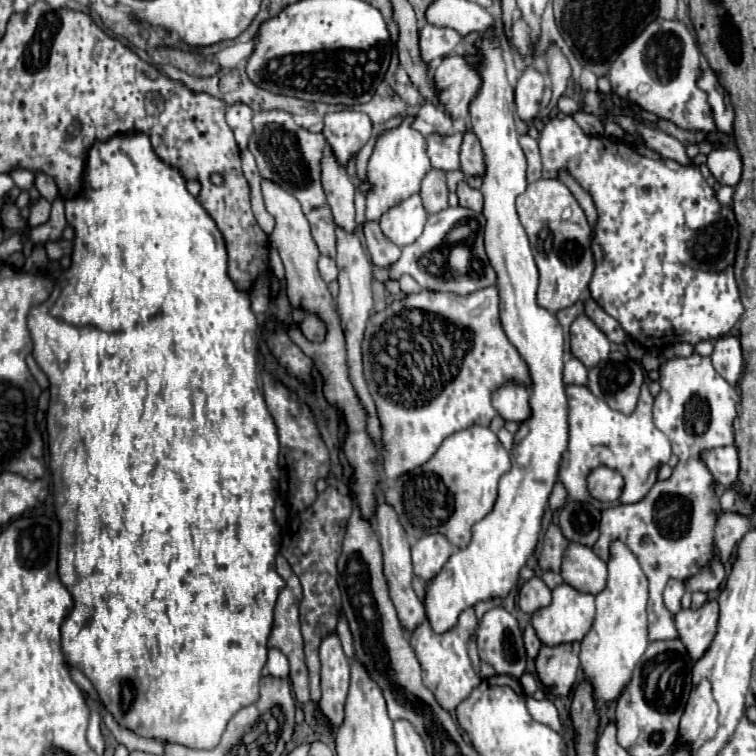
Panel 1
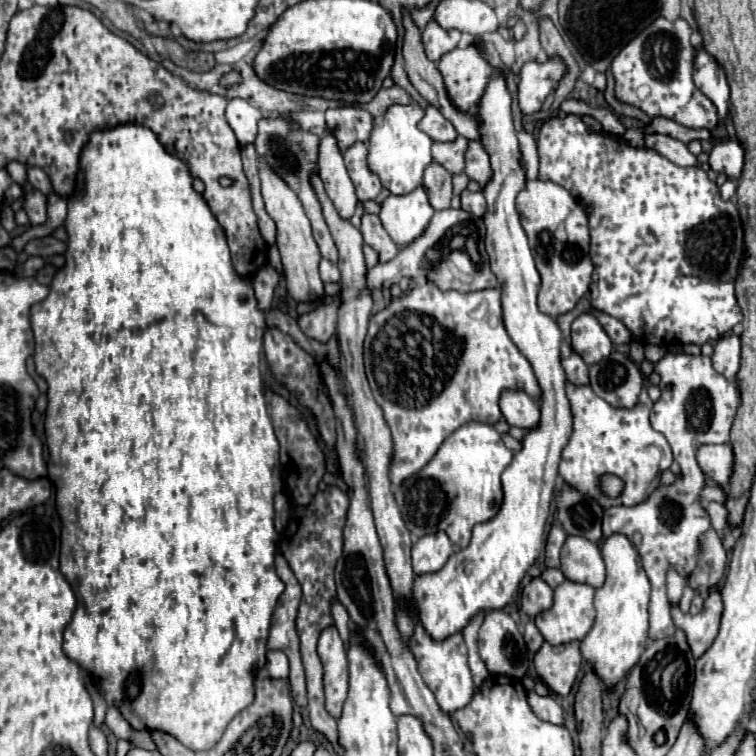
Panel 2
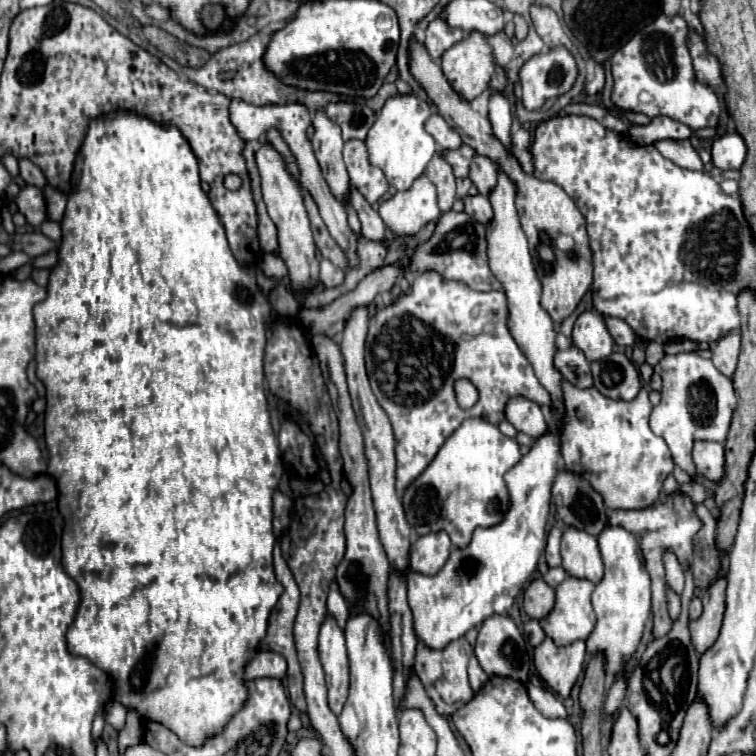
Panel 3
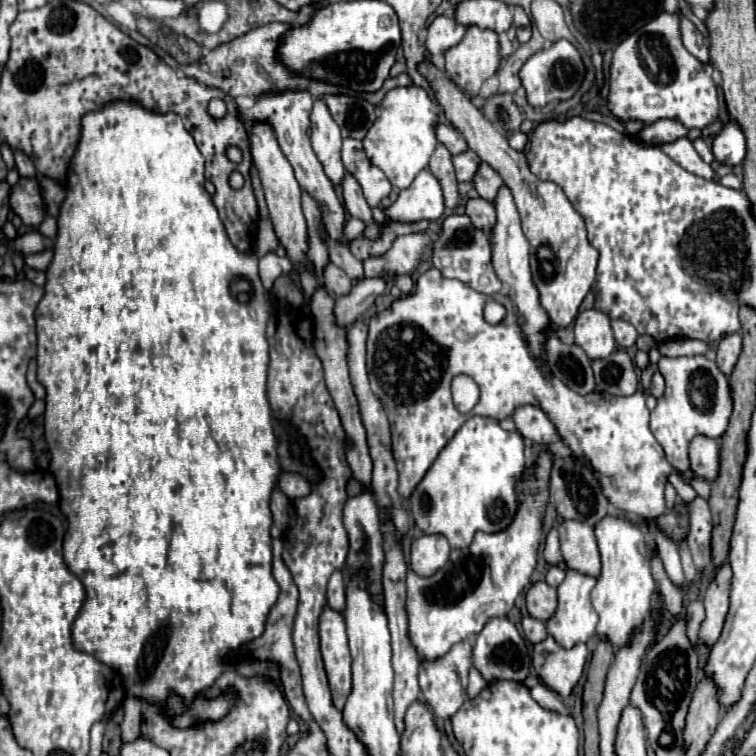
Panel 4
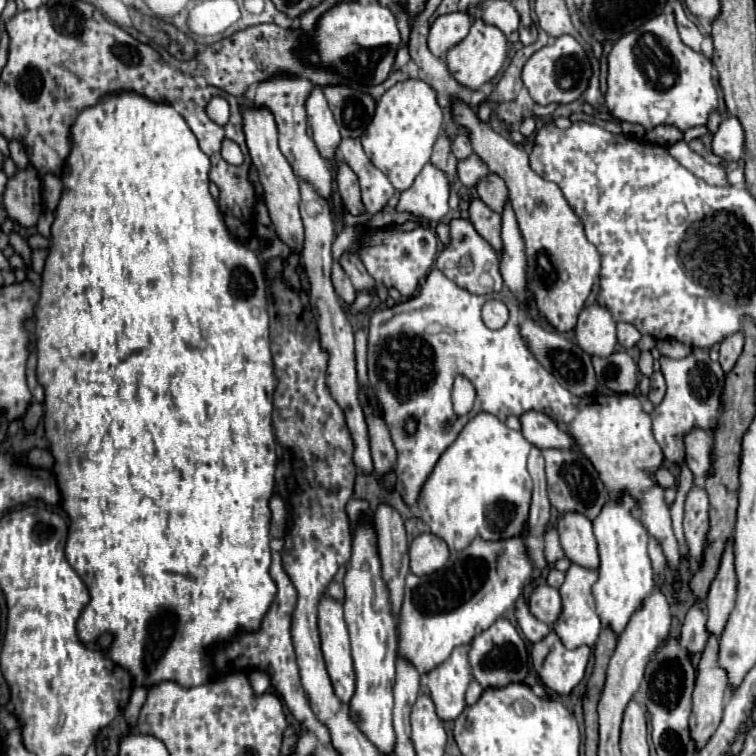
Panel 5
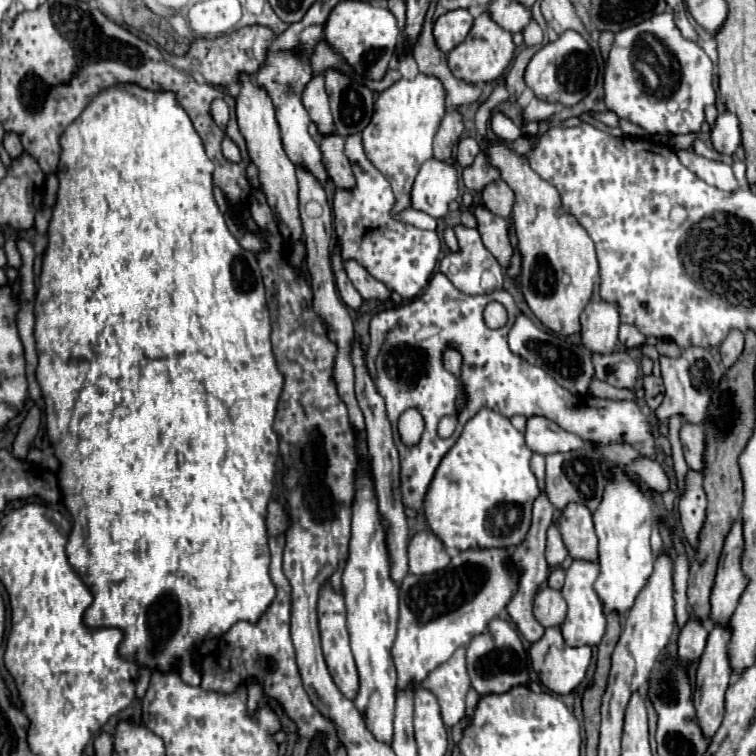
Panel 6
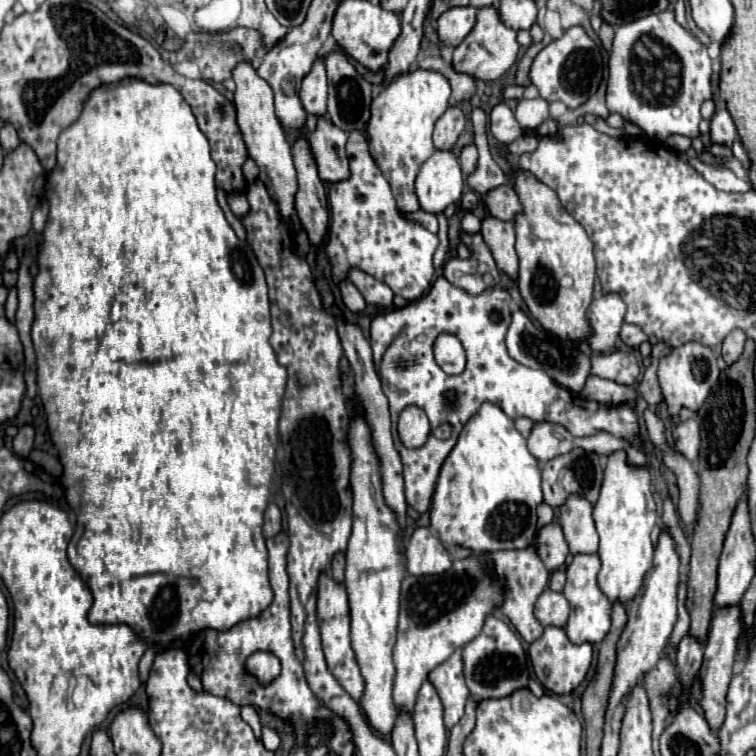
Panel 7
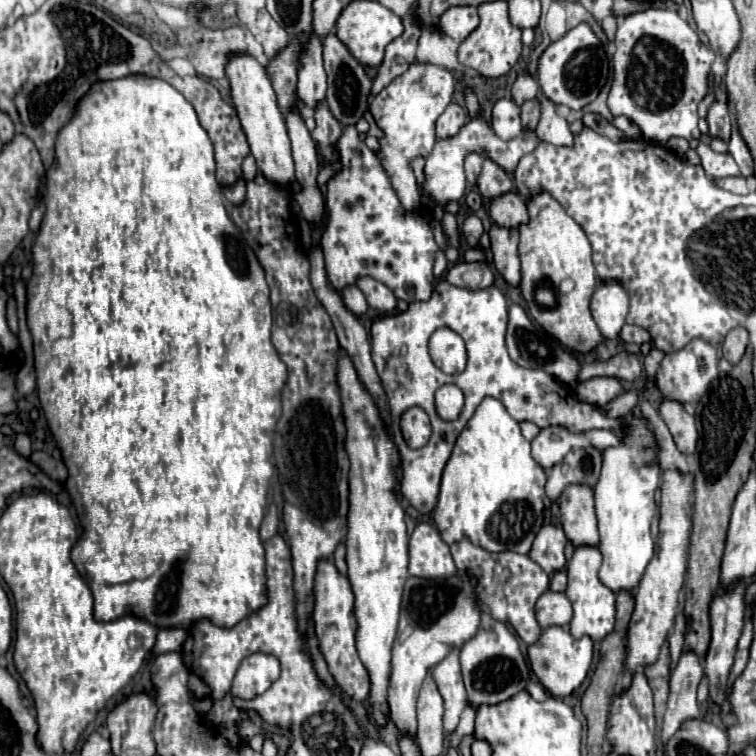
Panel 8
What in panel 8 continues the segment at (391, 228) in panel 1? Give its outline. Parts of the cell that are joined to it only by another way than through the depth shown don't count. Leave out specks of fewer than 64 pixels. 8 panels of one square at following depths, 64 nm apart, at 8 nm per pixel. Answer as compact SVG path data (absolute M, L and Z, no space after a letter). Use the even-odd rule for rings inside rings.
M482 116L470 120L468 124L462 126L462 130L448 140L438 140L432 154L426 158L424 164L424 182L422 182L422 204L428 206L430 210L434 206L446 206L448 202L460 202L466 192L466 176L464 176L464 156L470 152L478 152L482 156L492 158L498 166L502 166L506 172L514 170L518 160L532 152L538 146L538 136L532 130L524 130L518 138L512 140L500 140L494 130L484 122Z

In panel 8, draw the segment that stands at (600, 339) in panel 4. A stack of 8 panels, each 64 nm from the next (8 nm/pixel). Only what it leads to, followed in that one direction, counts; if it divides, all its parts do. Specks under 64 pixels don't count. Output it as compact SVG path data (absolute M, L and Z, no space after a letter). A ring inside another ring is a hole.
M600 284L590 302L592 318L604 340L618 338L626 314L628 314L628 294L620 284Z

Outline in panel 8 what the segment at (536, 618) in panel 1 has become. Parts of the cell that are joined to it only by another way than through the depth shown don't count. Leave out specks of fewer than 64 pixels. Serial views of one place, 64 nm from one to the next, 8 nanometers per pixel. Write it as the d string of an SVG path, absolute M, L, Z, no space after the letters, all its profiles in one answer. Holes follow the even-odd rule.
M580 546L574 550L572 560L568 562L568 588L566 596L572 602L574 616L570 620L570 634L574 638L588 636L592 640L602 640L614 630L614 614L616 614L616 594L608 590L598 580L598 568L602 564L602 554L594 546Z

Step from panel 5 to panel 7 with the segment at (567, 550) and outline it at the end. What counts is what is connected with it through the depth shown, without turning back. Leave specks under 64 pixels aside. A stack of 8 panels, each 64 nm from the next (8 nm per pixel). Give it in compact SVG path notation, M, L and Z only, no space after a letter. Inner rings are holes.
M570 496L560 508L560 526L572 554L594 554L598 532L592 520L592 504L582 496Z

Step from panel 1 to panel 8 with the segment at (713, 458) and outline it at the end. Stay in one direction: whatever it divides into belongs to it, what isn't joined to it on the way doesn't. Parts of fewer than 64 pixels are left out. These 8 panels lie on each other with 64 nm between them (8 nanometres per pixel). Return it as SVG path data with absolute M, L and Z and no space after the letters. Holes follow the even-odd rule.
M664 400L660 404L660 416L664 418L678 450L682 454L694 454L698 442L696 420L684 410L684 406L674 400Z

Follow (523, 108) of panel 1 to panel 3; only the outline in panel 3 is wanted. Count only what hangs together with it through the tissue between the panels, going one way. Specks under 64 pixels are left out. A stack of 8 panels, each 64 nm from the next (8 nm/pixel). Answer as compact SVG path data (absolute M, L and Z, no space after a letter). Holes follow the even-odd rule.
M552 48L546 54L532 56L520 68L522 104L526 110L538 110L548 98L556 98L572 88L576 80L576 62L564 48Z

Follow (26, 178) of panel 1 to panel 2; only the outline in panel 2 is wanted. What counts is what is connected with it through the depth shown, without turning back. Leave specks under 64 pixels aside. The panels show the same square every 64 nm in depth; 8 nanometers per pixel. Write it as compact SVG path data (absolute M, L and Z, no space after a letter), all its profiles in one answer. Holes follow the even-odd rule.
M10 162L10 164L6 166L6 170L8 170L8 174L12 176L12 180L14 180L16 184L20 184L20 186L26 184L26 168L24 168L20 162Z

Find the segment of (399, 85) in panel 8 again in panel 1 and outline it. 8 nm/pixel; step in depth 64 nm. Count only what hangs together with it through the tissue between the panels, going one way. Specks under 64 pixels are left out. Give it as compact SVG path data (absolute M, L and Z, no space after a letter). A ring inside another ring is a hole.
M410 114L400 128L386 132L378 138L376 148L368 162L368 184L370 190L366 194L366 220L378 222L384 212L398 206L402 200L410 198L412 194L420 192L420 182L426 176L426 172L432 168L430 160L426 158L424 150L424 136L418 134L414 128L410 128L414 120L414 114Z

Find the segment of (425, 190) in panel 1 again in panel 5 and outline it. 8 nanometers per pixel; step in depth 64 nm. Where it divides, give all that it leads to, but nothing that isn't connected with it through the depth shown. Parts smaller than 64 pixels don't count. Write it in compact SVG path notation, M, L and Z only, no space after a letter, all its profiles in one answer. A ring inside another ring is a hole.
M440 136L434 144L434 154L432 154L432 160L430 160L438 170L442 170L448 180L450 180L450 208L458 208L458 196L456 196L456 190L454 190L454 178L456 178L456 158L450 150L450 140L448 136Z

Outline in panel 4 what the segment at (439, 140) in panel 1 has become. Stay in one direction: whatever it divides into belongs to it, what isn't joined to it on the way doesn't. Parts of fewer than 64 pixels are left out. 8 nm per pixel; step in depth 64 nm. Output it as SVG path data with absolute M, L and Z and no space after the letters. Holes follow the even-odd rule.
M466 150L462 154L452 156L458 182L470 182L474 178L474 170L478 170L478 162L480 158L474 154L474 150Z

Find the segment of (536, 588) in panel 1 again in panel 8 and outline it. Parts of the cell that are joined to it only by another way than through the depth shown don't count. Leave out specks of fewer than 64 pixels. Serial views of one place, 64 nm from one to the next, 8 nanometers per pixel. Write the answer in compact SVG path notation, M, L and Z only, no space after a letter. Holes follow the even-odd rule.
M544 592L536 602L536 620L546 630L550 626L568 626L572 620L572 604L564 594Z

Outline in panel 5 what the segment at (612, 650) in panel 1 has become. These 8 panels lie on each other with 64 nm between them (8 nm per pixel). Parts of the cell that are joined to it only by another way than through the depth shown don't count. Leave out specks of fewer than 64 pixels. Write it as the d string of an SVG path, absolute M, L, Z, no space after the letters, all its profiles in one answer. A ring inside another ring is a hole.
M630 496L620 500L608 500L608 504L602 508L602 514L594 520L594 534L600 552L600 576L598 582L592 586L592 596L602 628L610 628L616 636L624 632L632 614L642 608L644 598L650 596L656 586L648 558L648 532L632 516L634 506L636 502Z

